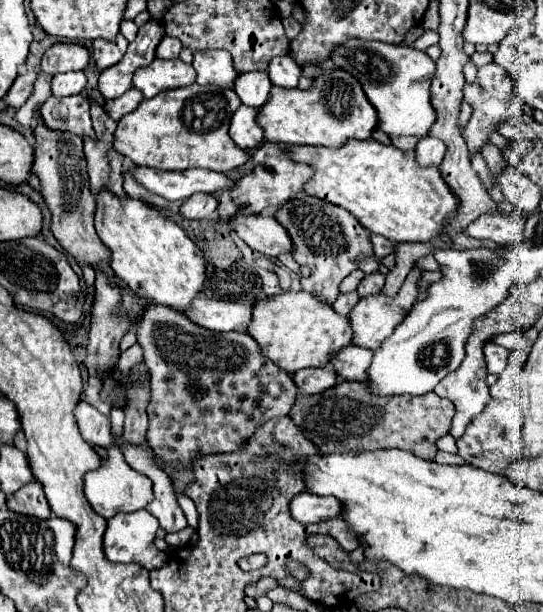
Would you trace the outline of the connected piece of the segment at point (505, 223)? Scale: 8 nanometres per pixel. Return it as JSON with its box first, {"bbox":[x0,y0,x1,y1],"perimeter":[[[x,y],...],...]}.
{"bbox":[465,211,523,243],"perimeter":[[[495,211],[493,215],[481,215],[465,229],[465,233],[475,239],[491,239],[497,243],[523,241],[523,225],[521,215],[515,221],[511,215],[501,215]]]}

